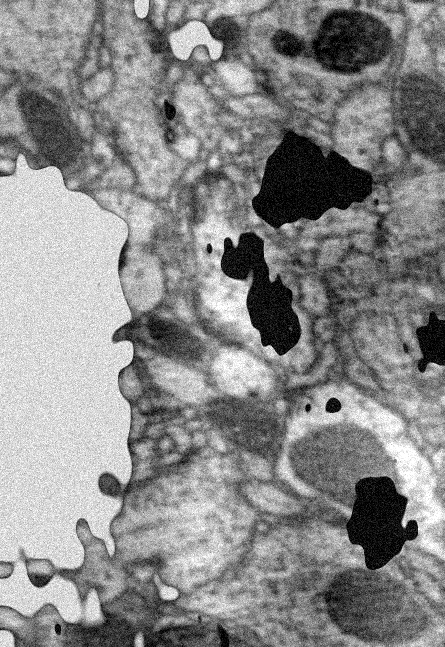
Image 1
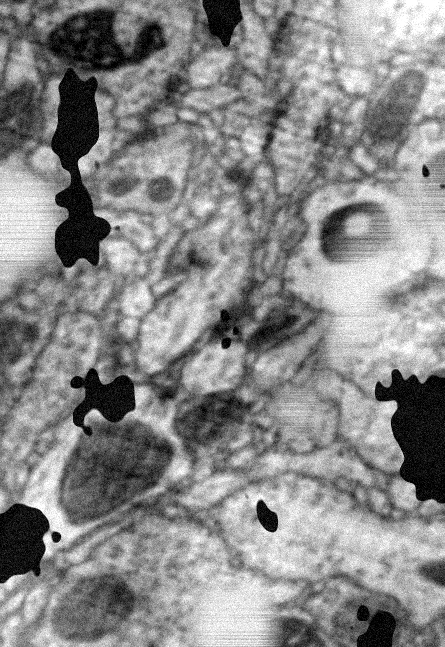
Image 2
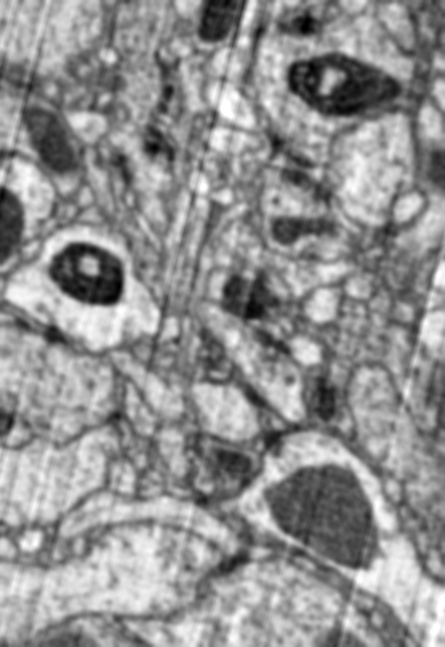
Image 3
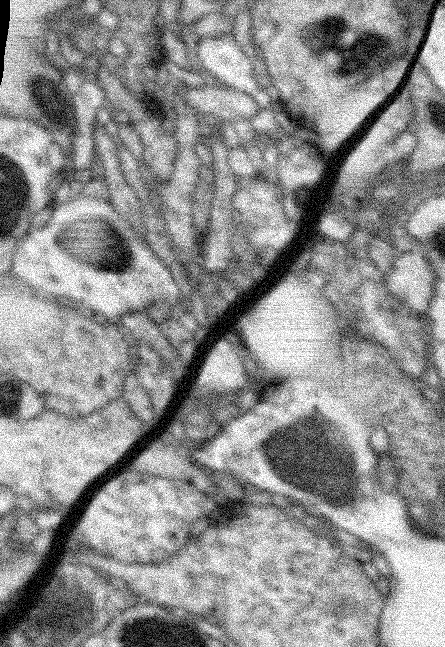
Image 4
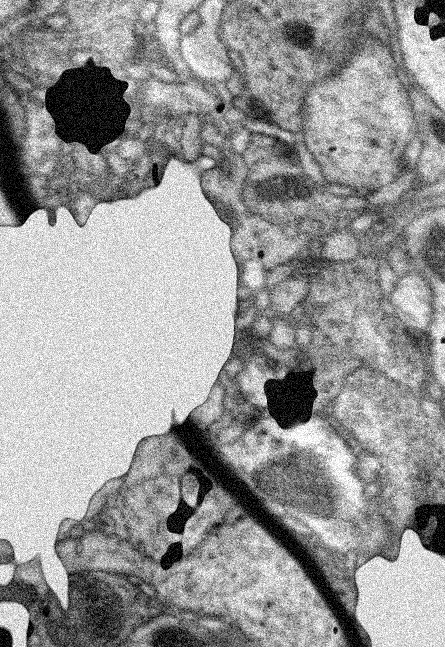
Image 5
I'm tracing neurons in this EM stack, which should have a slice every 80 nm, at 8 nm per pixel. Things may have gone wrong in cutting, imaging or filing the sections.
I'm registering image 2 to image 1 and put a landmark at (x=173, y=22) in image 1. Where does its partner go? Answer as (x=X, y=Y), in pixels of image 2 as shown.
(x=263, y=13)

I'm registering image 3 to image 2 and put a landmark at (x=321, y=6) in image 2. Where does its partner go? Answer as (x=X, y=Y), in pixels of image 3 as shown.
(x=130, y=47)

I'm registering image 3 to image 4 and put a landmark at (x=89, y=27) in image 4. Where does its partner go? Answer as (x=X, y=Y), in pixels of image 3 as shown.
(x=90, y=63)

